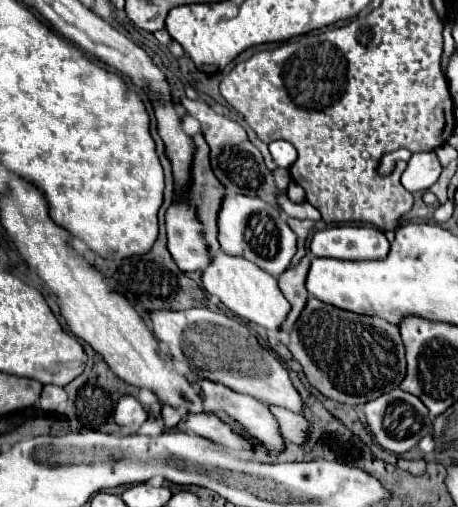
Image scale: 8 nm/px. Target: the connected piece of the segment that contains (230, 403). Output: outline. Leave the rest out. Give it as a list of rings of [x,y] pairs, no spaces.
[[[198,378],[198,386],[206,398],[214,398],[226,414],[230,414],[236,422],[240,422],[250,434],[250,438],[264,442],[272,454],[284,448],[284,440],[280,436],[278,424],[262,402],[258,402],[248,394],[238,394],[226,388],[224,384],[206,378]]]

